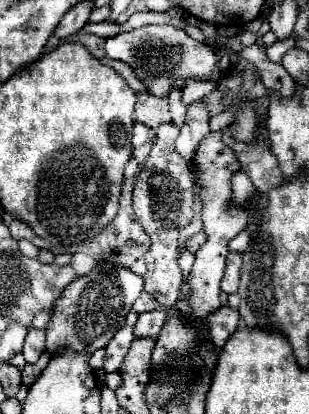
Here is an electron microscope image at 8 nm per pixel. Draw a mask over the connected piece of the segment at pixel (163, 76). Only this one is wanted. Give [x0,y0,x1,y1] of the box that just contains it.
[104,25,218,97]

